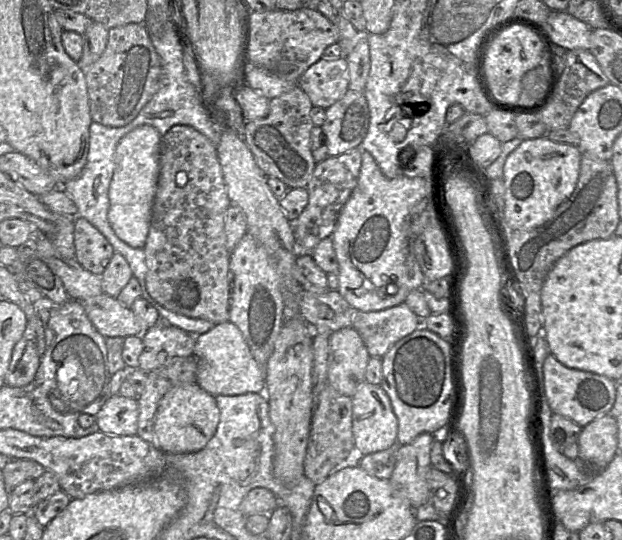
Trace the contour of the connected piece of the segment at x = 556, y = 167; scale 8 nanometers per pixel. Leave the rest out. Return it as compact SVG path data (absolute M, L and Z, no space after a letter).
M547 136L526 139L506 159L503 169L505 207L503 223L512 230L543 225L573 193L580 174L582 152L578 146L558 143Z

